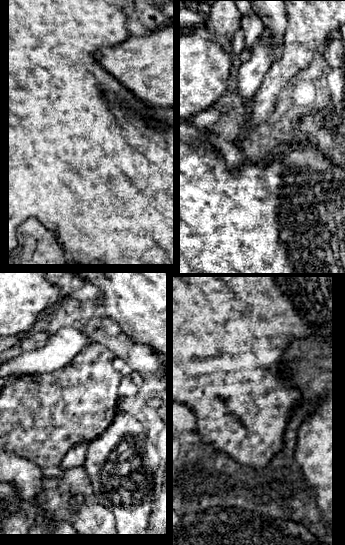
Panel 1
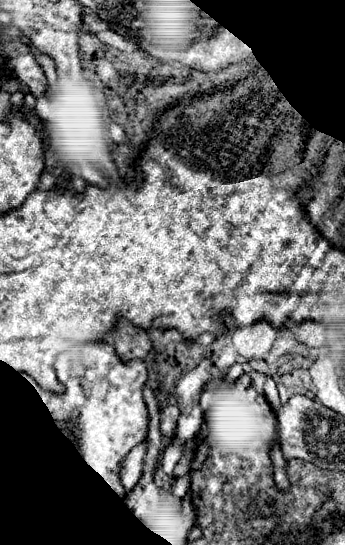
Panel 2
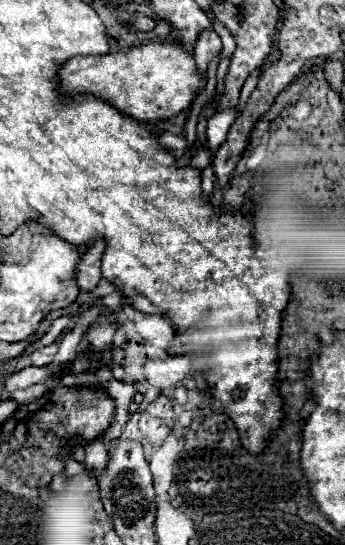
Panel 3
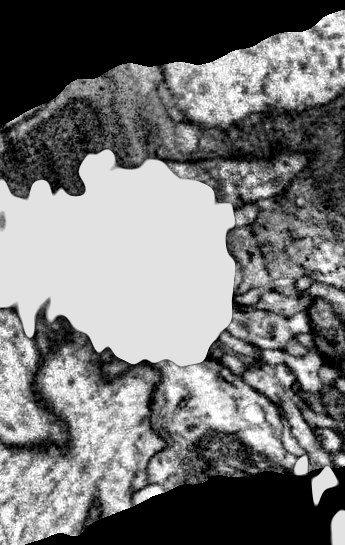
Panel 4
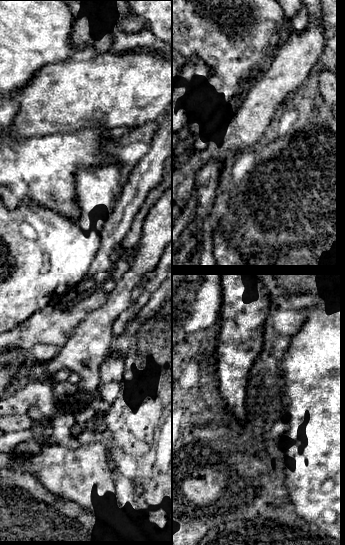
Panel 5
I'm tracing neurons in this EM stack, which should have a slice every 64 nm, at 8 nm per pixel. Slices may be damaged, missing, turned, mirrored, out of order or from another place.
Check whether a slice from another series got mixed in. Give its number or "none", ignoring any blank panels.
none

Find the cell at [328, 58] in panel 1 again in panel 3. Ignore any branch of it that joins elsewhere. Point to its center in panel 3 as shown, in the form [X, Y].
[335, 74]

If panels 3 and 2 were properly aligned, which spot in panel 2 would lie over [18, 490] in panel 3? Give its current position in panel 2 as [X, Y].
[260, 524]

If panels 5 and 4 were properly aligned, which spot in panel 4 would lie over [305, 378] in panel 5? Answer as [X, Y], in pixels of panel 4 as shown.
[236, 113]

